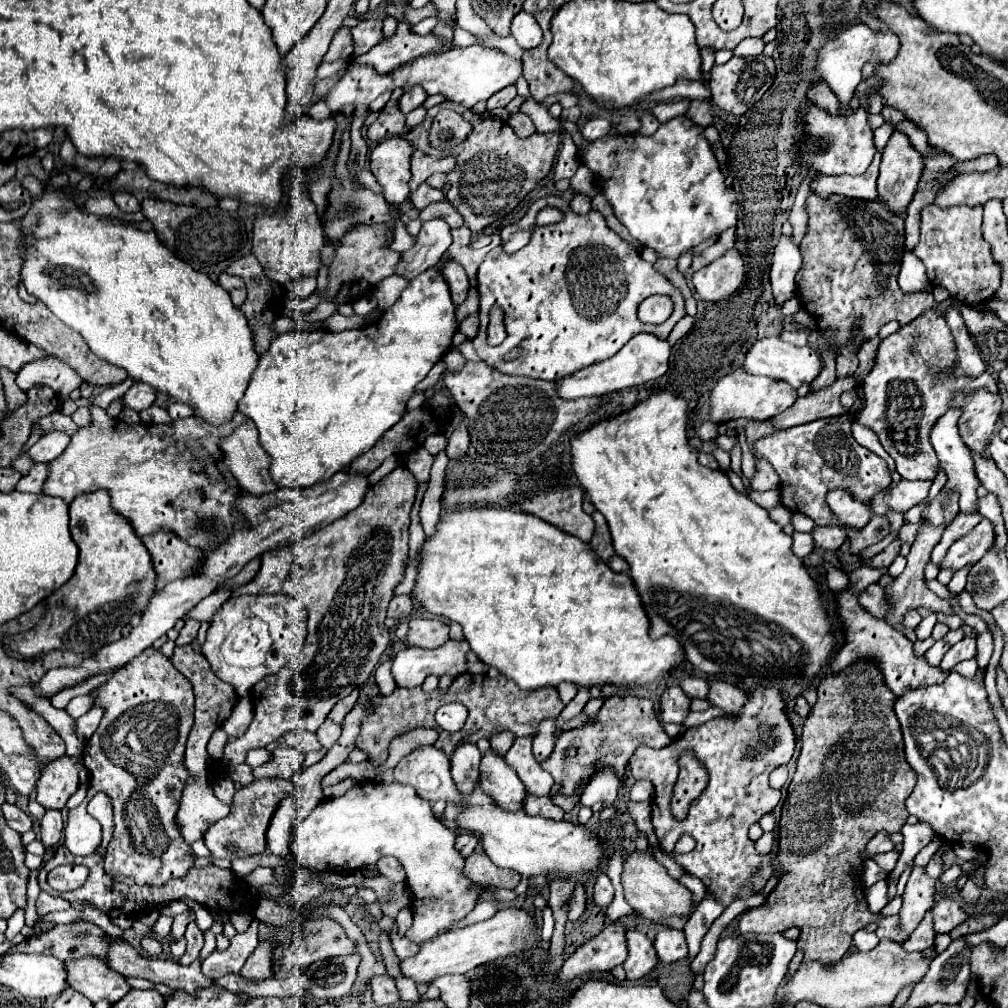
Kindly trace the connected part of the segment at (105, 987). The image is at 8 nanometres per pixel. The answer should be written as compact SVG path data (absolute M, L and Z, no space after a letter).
M84 956L80 960L66 960L64 970L68 986L92 1002L108 1000L110 1004L116 1004L130 992L126 978L110 970L102 958Z

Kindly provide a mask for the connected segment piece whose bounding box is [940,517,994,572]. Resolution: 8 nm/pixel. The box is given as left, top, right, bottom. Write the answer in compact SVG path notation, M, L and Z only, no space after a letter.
M983 517L980 524L972 532L968 532L968 536L962 536L950 546L944 560L940 562L940 568L952 568L956 572L964 566L974 566L994 542L992 528L992 522Z

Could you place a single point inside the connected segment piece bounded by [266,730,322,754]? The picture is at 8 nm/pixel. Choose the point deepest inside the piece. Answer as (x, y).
(302, 739)

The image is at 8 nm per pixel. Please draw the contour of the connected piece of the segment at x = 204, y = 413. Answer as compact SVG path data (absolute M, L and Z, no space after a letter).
M44 190L38 198L30 200L28 212L18 218L20 222L20 232L22 232L22 244L24 244L24 260L20 268L20 280L26 286L28 294L36 296L40 302L44 302L64 324L68 324L72 330L82 334L84 342L88 348L102 360L120 366L128 372L128 376L136 382L146 382L154 386L158 392L170 394L178 402L186 402L194 408L196 416L204 418L208 424L222 424L232 418L236 412L238 400L244 396L246 384L258 364L258 354L254 352L254 342L252 342L252 330L248 328L248 322L244 314L232 304L230 294L212 282L206 274L194 270L190 264L184 264L184 260L178 260L160 240L154 232L140 230L136 226L128 226L116 218L108 216L96 216L96 214L86 214L66 192L62 190Z

